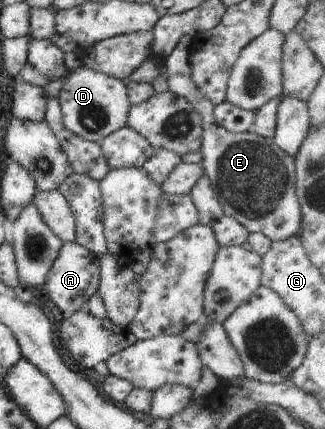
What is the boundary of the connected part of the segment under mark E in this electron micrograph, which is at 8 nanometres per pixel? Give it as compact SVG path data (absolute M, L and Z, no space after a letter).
M182 35L175 49L169 56L163 59L164 71L167 80L168 92L181 96L193 104L195 112L201 116L201 130L203 130L203 140L201 140L200 166L202 172L209 178L213 190L223 202L224 215L231 216L237 220L241 226L247 228L247 232L261 232L271 241L283 241L285 238L297 235L301 230L301 206L295 192L295 160L287 152L283 152L272 139L267 139L257 135L253 131L242 133L231 133L224 130L219 124L215 123L213 110L215 104L211 104L205 94L201 94L199 86L191 78L191 68L189 65L190 48L192 42L191 35Z

